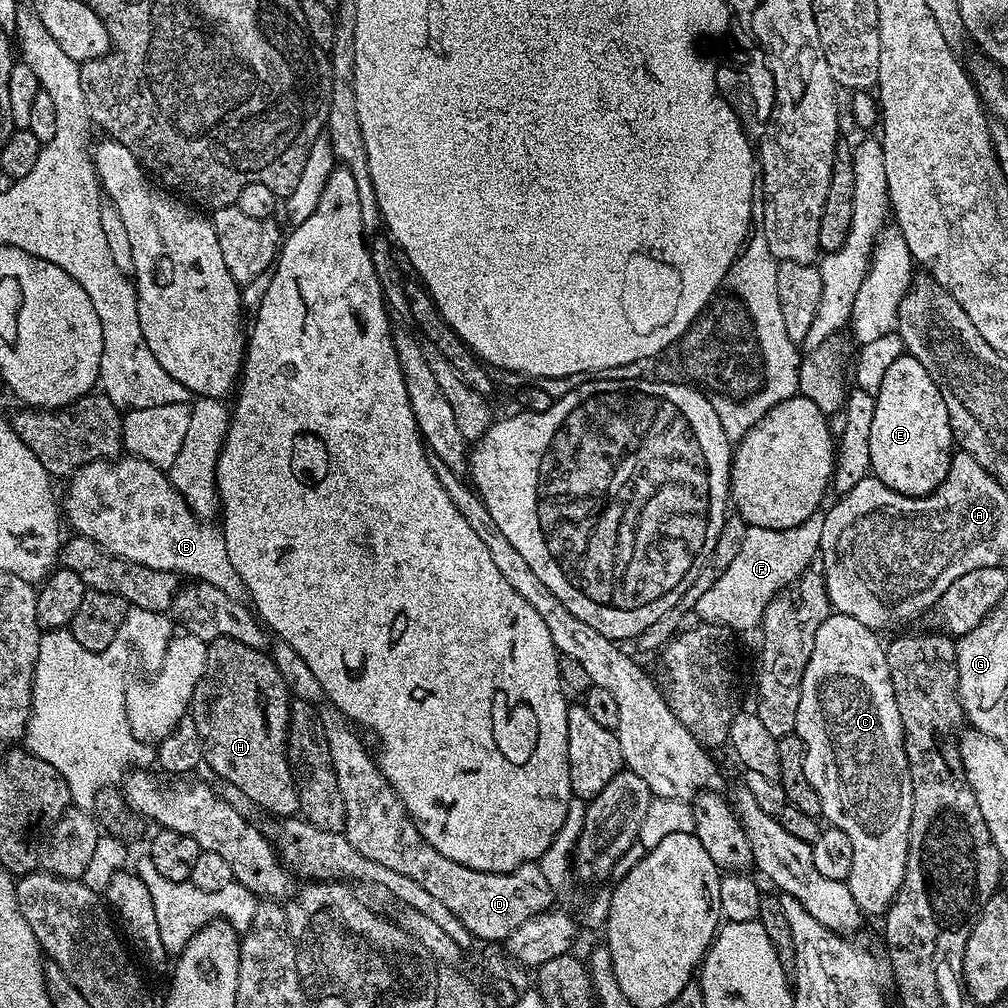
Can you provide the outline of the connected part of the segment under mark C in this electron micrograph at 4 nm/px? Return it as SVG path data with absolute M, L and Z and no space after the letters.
M832 612L818 626L818 634L814 634L814 650L810 654L810 662L806 662L806 670L802 674L802 686L798 698L798 718L796 719L795 735L802 738L804 743L804 769L806 778L810 778L810 786L820 799L820 810L823 819L828 819L829 825L840 828L850 838L850 846L854 850L854 862L850 866L850 874L847 878L850 894L854 894L854 902L858 902L861 913L879 917L888 911L892 905L892 899L900 893L900 886L904 881L906 866L908 865L908 831L910 830L910 818L912 817L912 777L910 765L904 749L904 727L902 726L902 714L898 714L898 702L894 698L894 686L888 669L888 654L885 645L873 629L862 626L855 618L850 618L841 612Z

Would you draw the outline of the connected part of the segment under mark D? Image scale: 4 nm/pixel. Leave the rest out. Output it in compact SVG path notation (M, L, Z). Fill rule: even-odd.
M329 707L323 713L324 729L326 730L326 742L330 742L330 758L334 762L334 774L336 785L342 794L342 802L346 802L346 822L344 823L344 837L359 850L366 854L366 858L387 866L398 874L406 874L406 878L414 878L421 886L426 886L426 891L434 894L443 904L451 910L470 930L477 941L507 941L509 934L518 930L526 918L537 916L539 912L547 912L553 907L554 893L546 882L545 875L536 862L523 864L509 872L483 872L482 870L470 870L470 866L462 866L446 858L446 854L438 854L426 838L418 830L418 826L412 820L412 815L406 810L406 806L398 798L398 794L390 786L390 782L380 772L379 763L370 753L364 749L364 744L355 736L353 725L341 715L334 707Z

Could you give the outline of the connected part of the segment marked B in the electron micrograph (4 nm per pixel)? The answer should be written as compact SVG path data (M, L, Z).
M121 455L115 460L96 460L93 464L82 466L67 481L68 493L62 496L62 512L66 524L75 535L93 540L109 556L118 556L132 564L141 564L154 570L174 572L184 578L210 586L218 586L230 594L230 598L241 602L249 599L248 587L242 582L238 570L230 566L226 554L226 542L223 531L212 522L205 522L197 516L182 498L179 490L168 479L163 468L154 466L137 456Z

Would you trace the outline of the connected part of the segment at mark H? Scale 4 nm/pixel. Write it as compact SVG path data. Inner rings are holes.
M216 638L207 641L208 658L206 670L198 682L198 686L192 695L190 715L196 724L198 734L202 738L204 747L205 765L209 764L223 779L222 781L233 784L241 792L252 806L257 809L265 808L273 812L279 818L292 818L300 811L300 799L296 793L296 784L292 778L292 769L288 763L287 740L288 726L283 719L276 716L267 716L264 710L270 712L287 713L290 708L290 693L282 674L278 674L278 663L271 660L267 651L250 646L242 646L234 638ZM261 682L274 684L274 691L270 697L263 700L260 692Z

